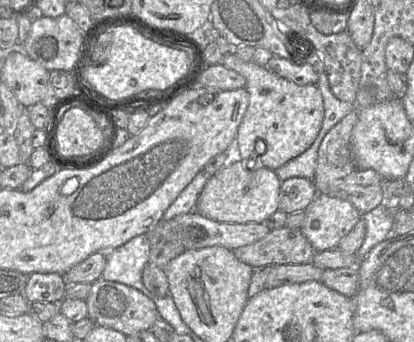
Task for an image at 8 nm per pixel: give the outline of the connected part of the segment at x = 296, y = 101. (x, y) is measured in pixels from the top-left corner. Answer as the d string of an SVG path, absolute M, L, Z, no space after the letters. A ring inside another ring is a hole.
M232 51L224 55L222 64L246 79L249 104L238 128L236 143L241 160L248 161L248 170L262 167L276 170L312 145L324 119L323 99L316 84L298 85L253 61L242 61Z

